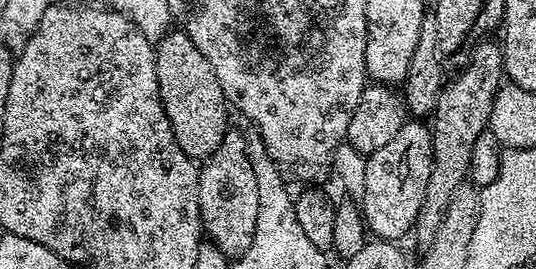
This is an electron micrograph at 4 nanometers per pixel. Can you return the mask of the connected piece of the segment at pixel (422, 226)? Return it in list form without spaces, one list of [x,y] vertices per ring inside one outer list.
[[[485,40],[476,47],[469,67],[450,81],[441,91],[437,101],[437,109],[432,111],[431,129],[433,131],[433,168],[431,180],[427,180],[427,192],[423,196],[423,208],[419,208],[417,222],[412,233],[417,234],[417,242],[421,248],[427,248],[437,239],[439,228],[443,224],[443,216],[447,216],[447,208],[451,208],[451,196],[463,185],[466,185],[471,168],[471,151],[475,149],[475,140],[481,133],[490,129],[493,102],[497,91],[503,85],[505,74],[505,51],[493,40]]]

